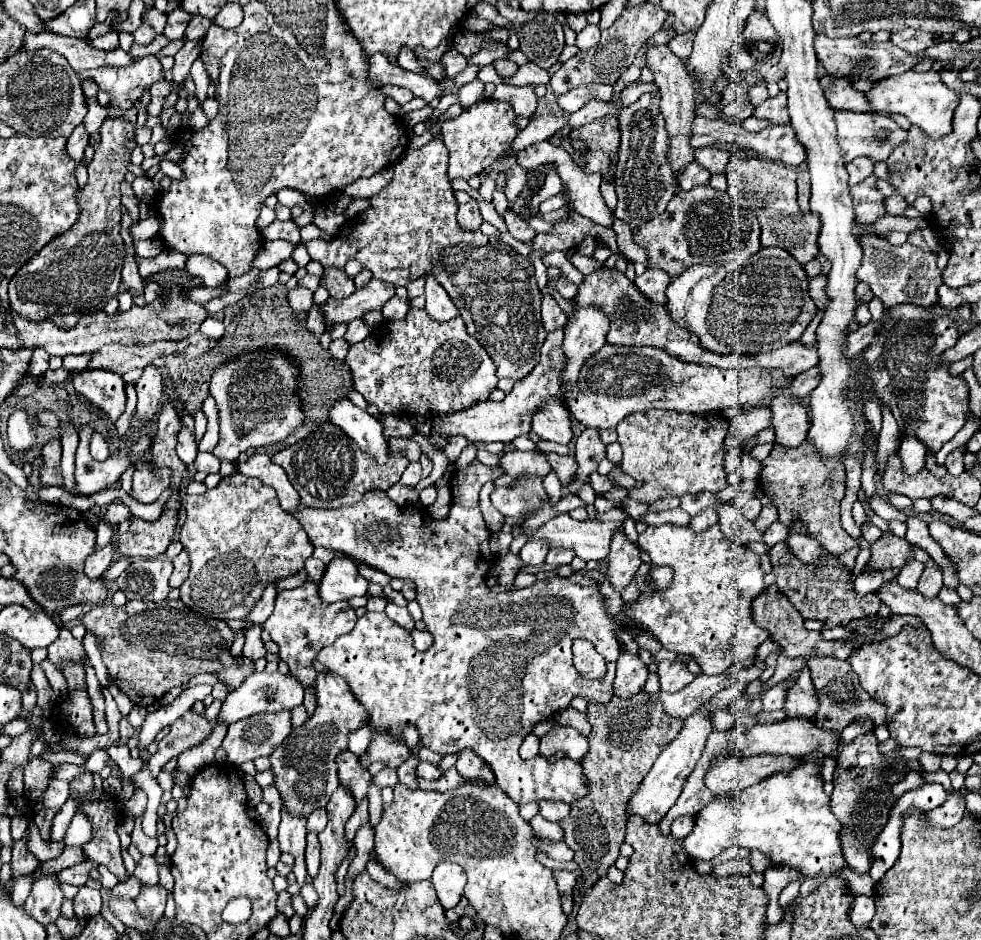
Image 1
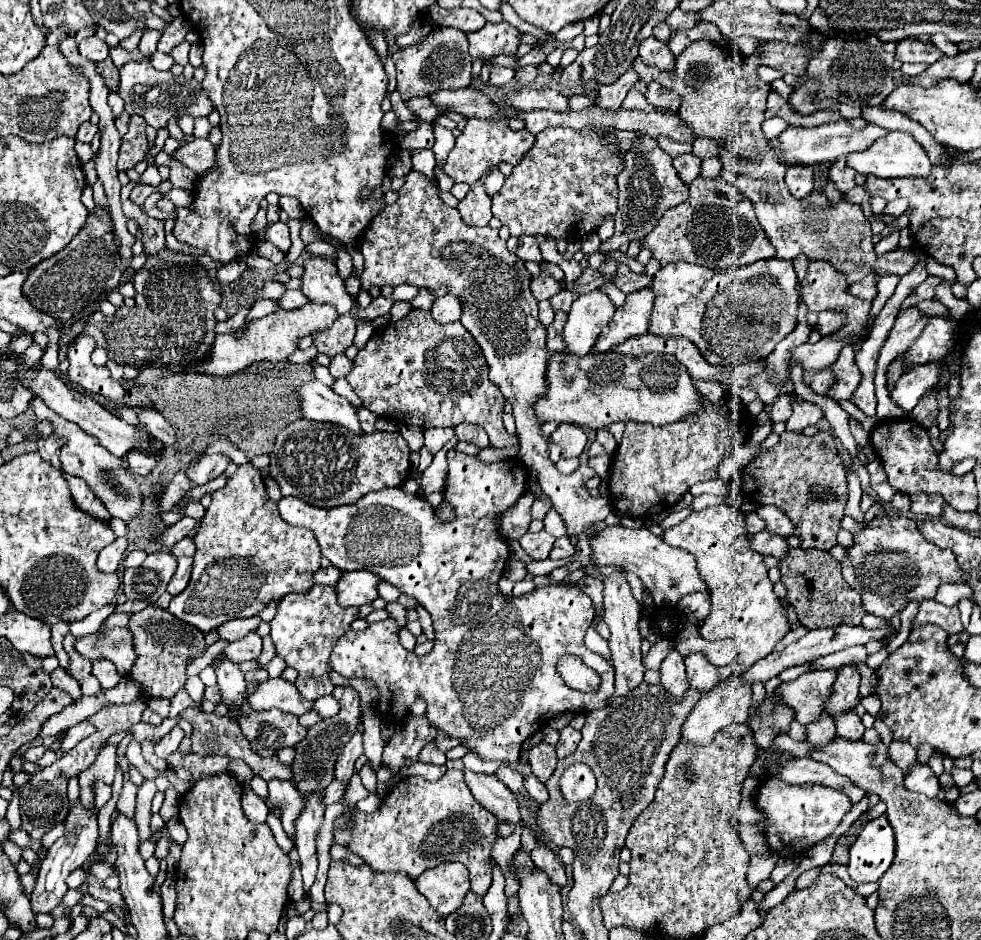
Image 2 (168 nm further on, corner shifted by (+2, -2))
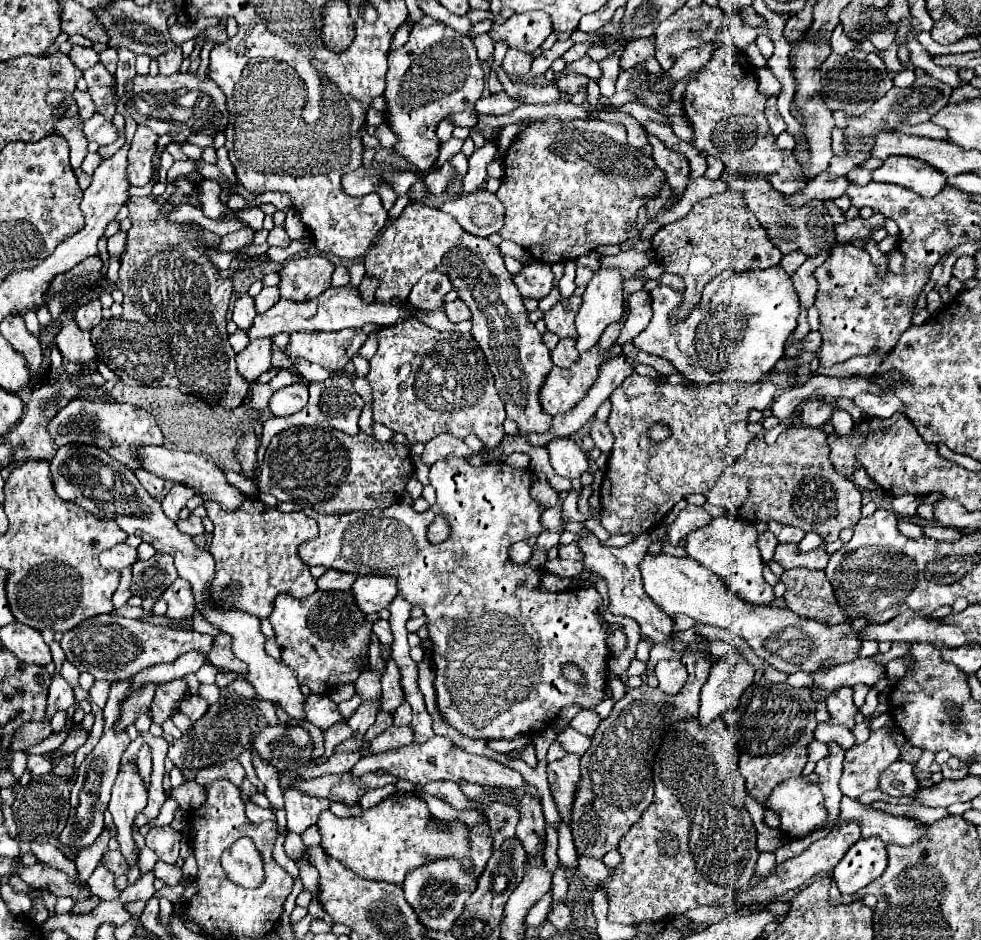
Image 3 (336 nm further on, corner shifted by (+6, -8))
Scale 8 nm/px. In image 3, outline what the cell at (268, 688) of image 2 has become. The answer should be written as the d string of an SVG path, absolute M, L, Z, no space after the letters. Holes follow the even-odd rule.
M309 695L303 703L303 709L305 709L305 719L317 725L319 729L327 729L333 723L343 721L337 705L325 695Z

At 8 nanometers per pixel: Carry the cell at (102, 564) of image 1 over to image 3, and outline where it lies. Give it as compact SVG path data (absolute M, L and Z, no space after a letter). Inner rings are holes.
M119 543L113 549L107 549L99 555L103 569L123 569L137 561L137 549L129 547L127 543Z

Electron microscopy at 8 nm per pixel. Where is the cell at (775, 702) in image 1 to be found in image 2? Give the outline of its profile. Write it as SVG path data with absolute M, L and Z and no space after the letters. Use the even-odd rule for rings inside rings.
M817 669L803 673L795 681L781 683L775 691L781 695L781 703L789 705L797 713L801 725L813 723L821 711L825 711L825 699L831 695L833 683L837 679L835 669Z

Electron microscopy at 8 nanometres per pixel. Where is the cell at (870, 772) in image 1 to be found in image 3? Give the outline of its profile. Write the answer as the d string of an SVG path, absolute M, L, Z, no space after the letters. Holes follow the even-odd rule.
M841 687L837 689L837 693L831 693L827 697L827 711L829 711L829 723L833 725L843 725L847 729L853 729L855 727L855 713L857 713L857 707L851 699L853 695L853 689L851 687Z

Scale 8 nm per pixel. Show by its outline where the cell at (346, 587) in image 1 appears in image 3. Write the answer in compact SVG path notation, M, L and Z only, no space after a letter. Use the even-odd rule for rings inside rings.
M379 575L357 577L351 587L351 593L363 613L377 613L381 609L387 609L397 595L397 581Z

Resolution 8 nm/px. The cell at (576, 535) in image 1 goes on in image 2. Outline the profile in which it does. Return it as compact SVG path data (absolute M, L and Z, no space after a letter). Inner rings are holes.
M607 527L591 539L591 563L593 565L617 565L627 571L633 571L651 593L657 607L677 605L681 597L697 591L707 591L705 583L697 575L695 557L679 547L663 543L661 537L655 537L649 529L625 529L625 527Z

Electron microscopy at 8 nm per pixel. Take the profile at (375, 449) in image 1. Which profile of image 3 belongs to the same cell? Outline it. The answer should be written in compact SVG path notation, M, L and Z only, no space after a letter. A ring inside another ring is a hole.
M293 383L277 389L269 399L269 409L277 417L289 417L299 413L307 405L307 383Z

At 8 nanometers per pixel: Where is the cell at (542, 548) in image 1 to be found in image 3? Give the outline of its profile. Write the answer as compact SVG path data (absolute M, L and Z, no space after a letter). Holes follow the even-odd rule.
M543 531L537 537L537 549L543 549L543 551L549 551L557 543L559 543L559 533L555 533L555 531Z

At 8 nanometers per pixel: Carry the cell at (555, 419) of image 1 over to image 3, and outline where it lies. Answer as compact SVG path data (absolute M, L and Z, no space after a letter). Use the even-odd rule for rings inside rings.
M555 437L547 443L547 451L551 455L551 465L557 475L575 479L583 471L587 471L589 461L581 447L571 437Z

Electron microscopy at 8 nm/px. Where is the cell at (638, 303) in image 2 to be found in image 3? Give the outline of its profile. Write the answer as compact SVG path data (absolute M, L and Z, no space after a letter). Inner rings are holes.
M613 343L609 349L601 349L599 345L593 345L589 351L581 353L579 361L573 363L569 369L553 367L549 377L545 379L545 385L541 387L541 405L547 413L559 415L573 405L589 391L589 387L595 383L599 375L599 365L615 355L621 355L623 345Z

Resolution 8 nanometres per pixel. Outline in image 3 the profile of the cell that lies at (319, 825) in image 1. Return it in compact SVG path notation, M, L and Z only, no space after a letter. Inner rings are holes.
M433 737L429 741L425 741L425 745L405 745L399 749L391 749L385 753L377 753L377 755L369 755L369 757L361 757L359 763L349 771L351 777L363 777L365 773L373 773L373 771L385 771L391 773L395 777L407 779L411 783L417 785L425 785L429 781L457 781L457 779L465 779L469 783L475 785L491 785L491 787L509 787L515 791L523 791L527 789L527 781L513 769L509 769L507 765L501 765L489 757L481 757L481 755L471 755L461 751L459 747L453 747L453 743L447 737Z

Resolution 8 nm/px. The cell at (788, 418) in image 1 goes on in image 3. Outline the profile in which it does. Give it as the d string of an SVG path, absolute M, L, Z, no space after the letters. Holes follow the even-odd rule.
M807 401L801 409L801 421L809 427L823 427L831 419L833 409L825 401Z

